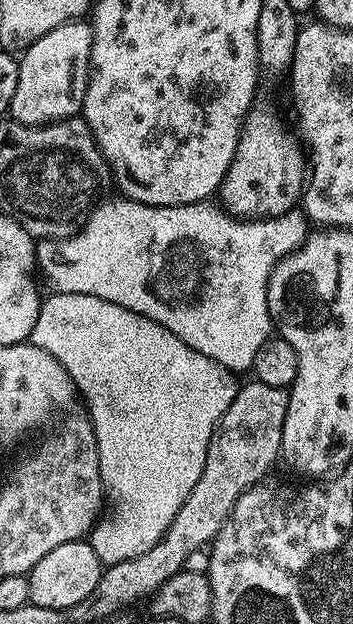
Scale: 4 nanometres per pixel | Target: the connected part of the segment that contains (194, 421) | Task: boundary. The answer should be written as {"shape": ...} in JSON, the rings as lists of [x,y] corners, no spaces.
{"shape":[[[57,292],[49,296],[43,306],[41,303],[28,338],[64,364],[89,409],[96,432],[102,485],[114,493],[114,511],[95,525],[88,540],[103,567],[115,566],[144,556],[170,531],[170,525],[204,472],[208,444],[219,420],[237,396],[240,382],[215,358],[188,348],[180,336],[156,324],[156,320],[148,320],[148,316],[128,312],[128,308],[120,308],[112,300],[100,300],[100,296]]]}

